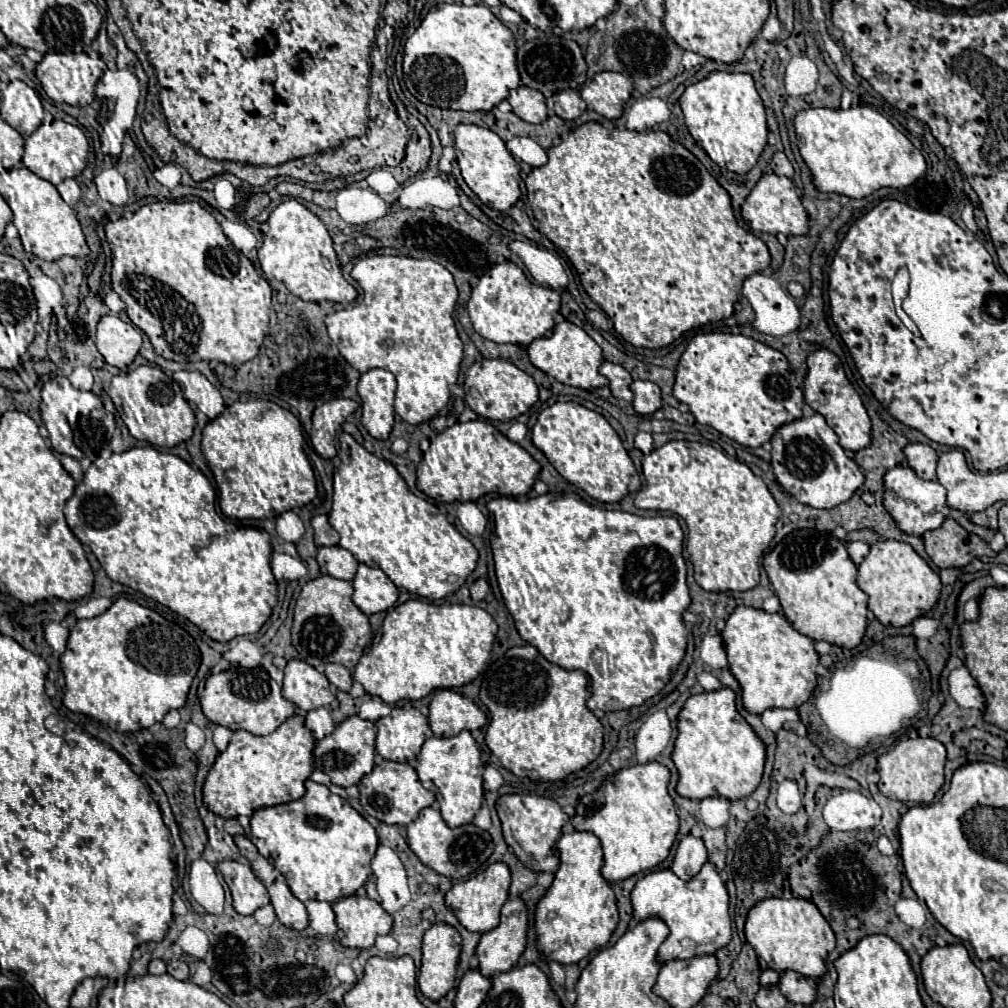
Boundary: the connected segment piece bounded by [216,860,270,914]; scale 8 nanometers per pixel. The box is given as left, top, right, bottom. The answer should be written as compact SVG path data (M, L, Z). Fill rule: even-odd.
M226 860L226 862L220 862L216 868L222 872L232 892L234 910L238 914L254 914L258 908L270 904L264 884L254 876L248 864Z

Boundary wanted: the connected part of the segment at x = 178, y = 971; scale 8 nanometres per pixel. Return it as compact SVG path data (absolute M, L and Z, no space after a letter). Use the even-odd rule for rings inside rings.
M174 960L168 964L168 974L174 976L176 980L188 980L190 978L190 970L186 966L186 962L182 960Z

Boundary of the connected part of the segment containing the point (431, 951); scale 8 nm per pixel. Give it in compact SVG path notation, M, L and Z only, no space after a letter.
M434 924L424 934L422 942L422 968L418 986L430 1000L440 1000L454 988L462 938L450 924Z

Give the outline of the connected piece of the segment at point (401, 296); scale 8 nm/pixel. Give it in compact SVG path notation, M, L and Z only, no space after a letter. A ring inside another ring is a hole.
M366 256L366 258L356 262L356 266L352 268L350 276L364 290L364 298L362 298L360 304L344 308L344 312L334 312L334 314L326 316L328 336L332 338L332 342L336 342L340 354L348 360L348 364L354 366L358 372L366 372L370 368L386 368L386 370L390 370L396 376L396 380L398 380L398 416L402 420L406 420L408 424L422 424L422 422L434 418L440 412L440 408L450 400L450 386L454 386L458 382L460 362L462 362L462 356L464 356L462 354L462 340L458 338L458 332L456 332L456 326L454 326L454 318L452 318L454 306L456 306L456 300L458 300L458 288L454 284L454 276L438 262L416 260L416 258L408 258L408 256Z

